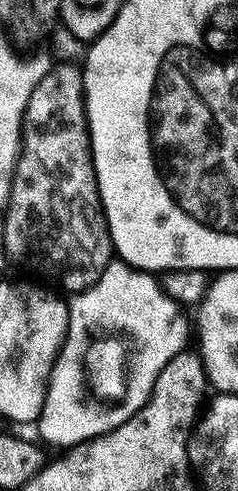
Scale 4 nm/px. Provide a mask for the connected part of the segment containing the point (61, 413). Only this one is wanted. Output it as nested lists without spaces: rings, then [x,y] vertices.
[[[115,258],[105,266],[101,278],[97,278],[97,282],[89,286],[86,293],[91,296],[91,312],[83,316],[83,324],[87,328],[72,326],[67,329],[63,348],[57,354],[47,383],[47,397],[37,417],[38,439],[44,445],[56,444],[59,450],[97,438],[133,418],[133,414],[137,414],[137,410],[141,410],[141,406],[145,406],[150,398],[153,382],[157,382],[157,374],[165,370],[169,358],[188,347],[189,316],[187,320],[183,313],[186,311],[180,304],[163,293],[160,281],[154,275],[131,268]]]

